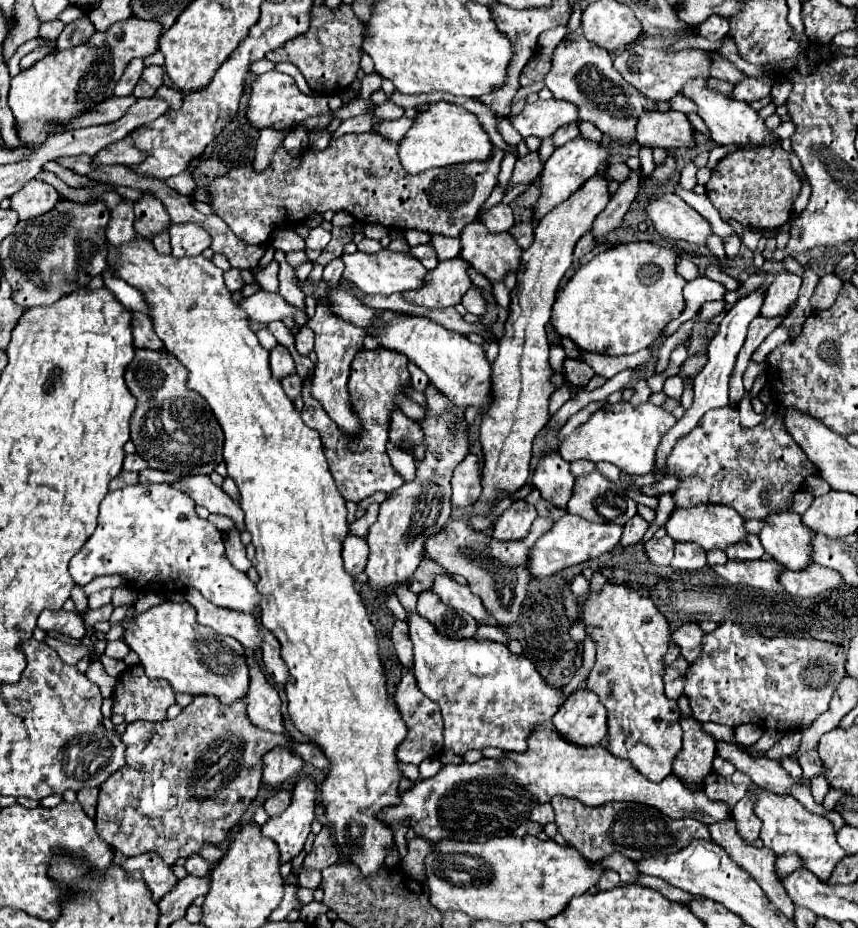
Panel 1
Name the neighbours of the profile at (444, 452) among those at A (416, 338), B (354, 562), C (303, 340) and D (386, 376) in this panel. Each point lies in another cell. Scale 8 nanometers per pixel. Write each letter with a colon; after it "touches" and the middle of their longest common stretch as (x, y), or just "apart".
A: touches (446, 397)
B: touches (368, 553)
C: apart
D: touches (397, 489)

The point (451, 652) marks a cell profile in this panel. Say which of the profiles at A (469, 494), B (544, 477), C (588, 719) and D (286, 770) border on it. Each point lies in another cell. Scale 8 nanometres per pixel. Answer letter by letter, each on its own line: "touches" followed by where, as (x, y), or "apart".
A: apart
B: apart
C: touches (557, 711)
D: apart

